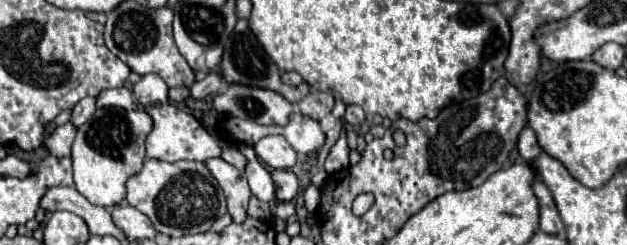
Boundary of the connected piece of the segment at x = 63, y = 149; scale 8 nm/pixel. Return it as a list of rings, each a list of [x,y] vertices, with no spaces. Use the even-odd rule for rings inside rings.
[[[57,126],[55,132],[43,140],[43,146],[49,150],[51,156],[65,158],[71,154],[73,136],[75,136],[75,126]]]

